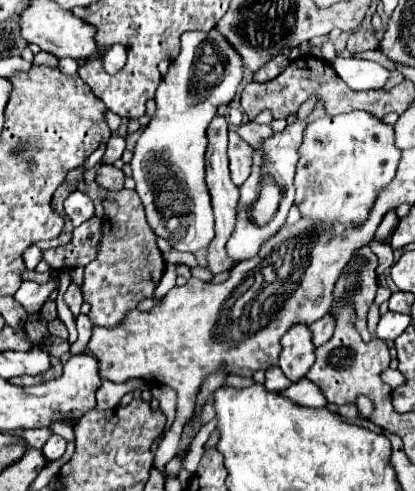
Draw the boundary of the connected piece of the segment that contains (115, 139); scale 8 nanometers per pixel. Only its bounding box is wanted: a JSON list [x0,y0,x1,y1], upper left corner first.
[103,135,125,163]

